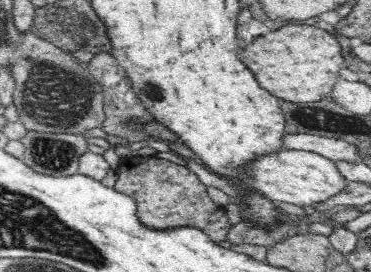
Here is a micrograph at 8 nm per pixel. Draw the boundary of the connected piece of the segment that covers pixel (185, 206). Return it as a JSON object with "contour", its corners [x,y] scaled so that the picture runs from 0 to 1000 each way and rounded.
{"contour":[[[442,570],[334,577],[318,588],[313,629],[321,654],[307,691],[361,724],[369,794],[385,831],[450,846],[512,827],[553,853],[580,897],[609,882],[625,827],[606,761],[569,739],[555,684],[488,592]]]}

